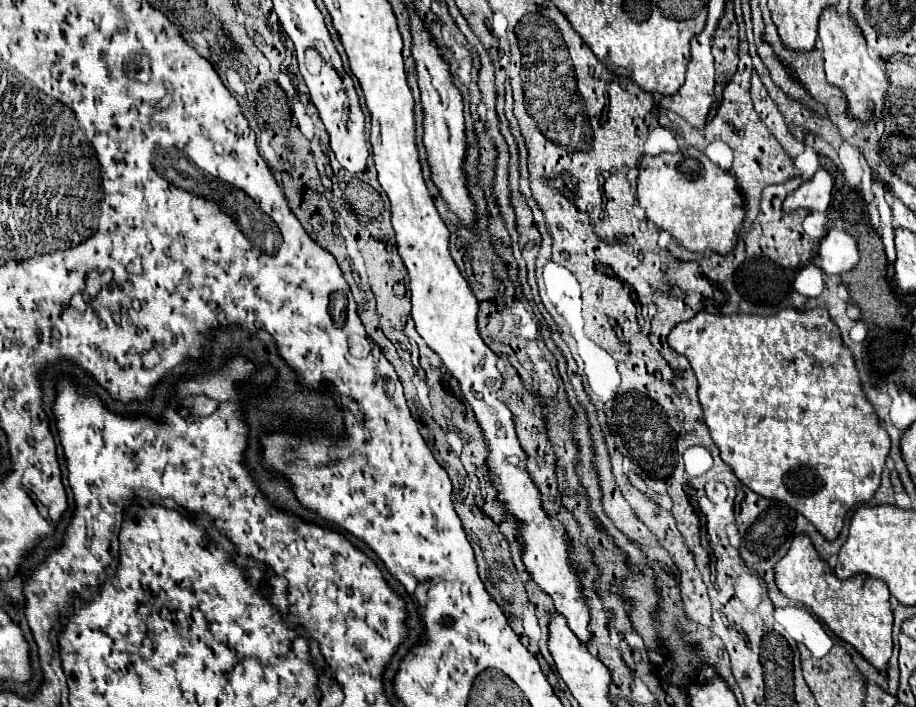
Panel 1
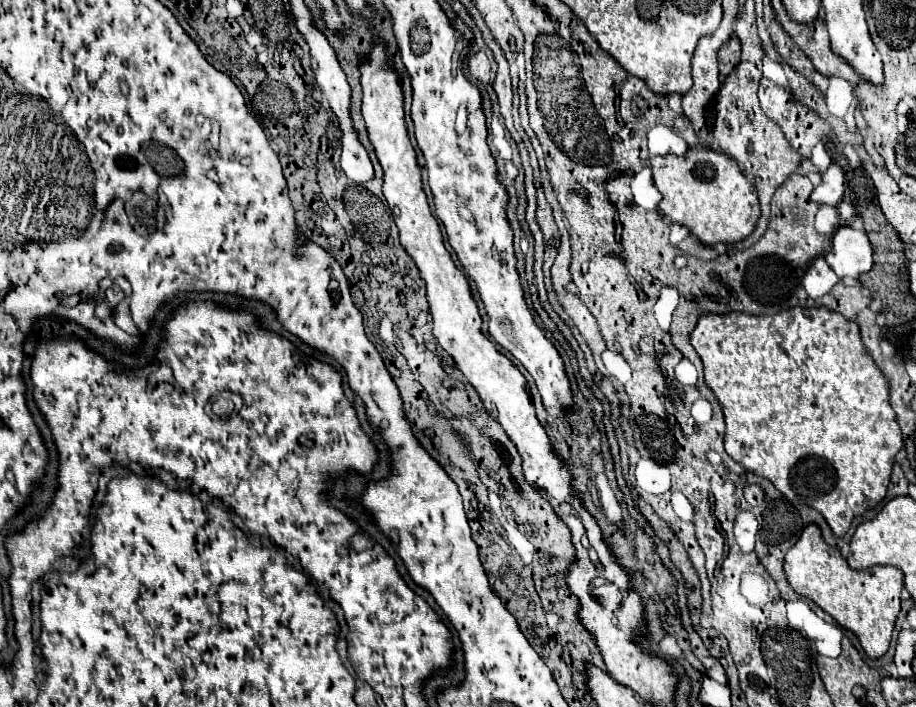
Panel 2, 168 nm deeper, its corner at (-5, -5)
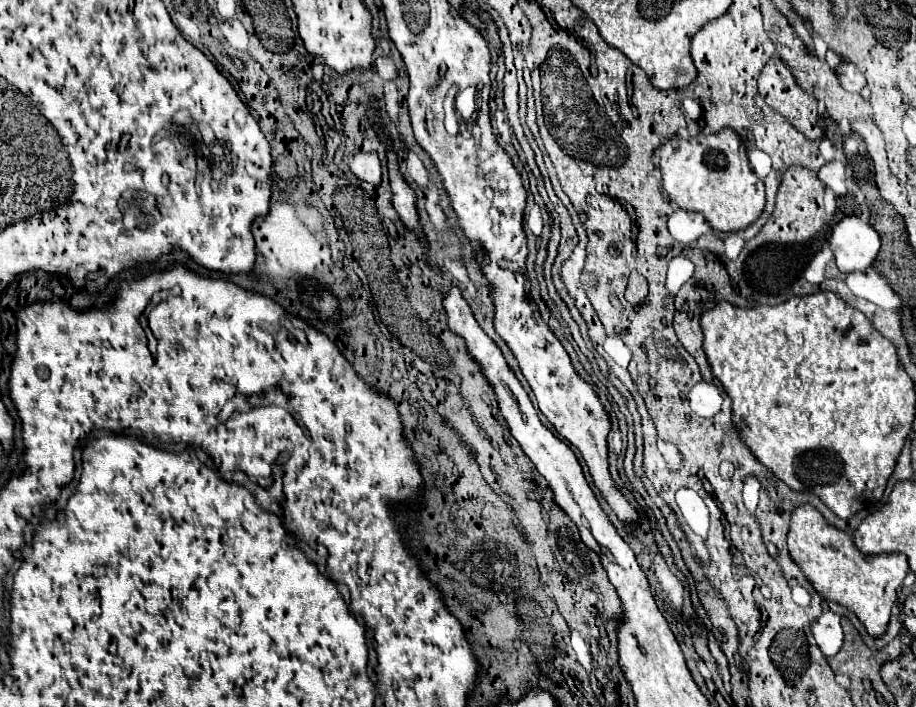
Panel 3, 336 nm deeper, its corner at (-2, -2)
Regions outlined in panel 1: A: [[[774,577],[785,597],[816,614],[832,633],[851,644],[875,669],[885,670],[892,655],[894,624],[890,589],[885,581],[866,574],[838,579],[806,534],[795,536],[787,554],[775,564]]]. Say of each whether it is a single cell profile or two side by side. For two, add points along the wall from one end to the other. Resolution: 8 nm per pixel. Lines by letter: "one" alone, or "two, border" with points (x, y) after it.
A: one

